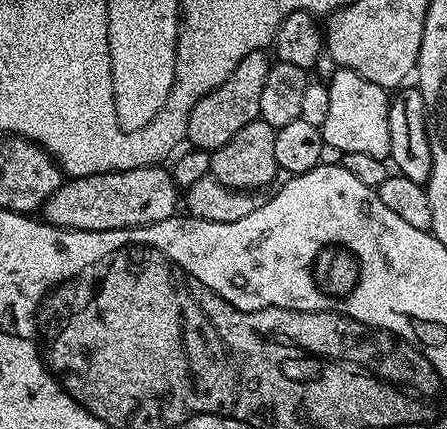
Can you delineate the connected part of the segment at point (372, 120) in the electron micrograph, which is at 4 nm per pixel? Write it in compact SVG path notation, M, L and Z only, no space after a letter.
M335 68L333 72L326 89L326 114L320 120L323 142L329 148L331 145L338 149L339 154L357 151L359 155L372 155L372 159L386 161L392 151L391 94L351 69Z

